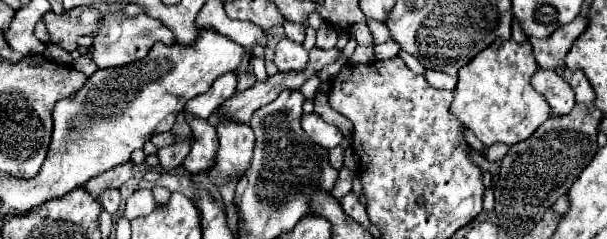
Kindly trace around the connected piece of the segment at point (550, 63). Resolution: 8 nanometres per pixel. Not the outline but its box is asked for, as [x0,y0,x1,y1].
[529,16,589,70]

